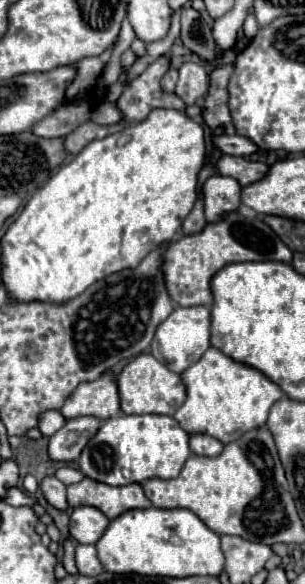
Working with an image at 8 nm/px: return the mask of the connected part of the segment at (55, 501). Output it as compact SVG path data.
M45 477L39 487L41 487L41 493L43 493L43 497L47 499L49 505L53 505L59 511L67 509L67 499L65 499L67 487L57 477Z

